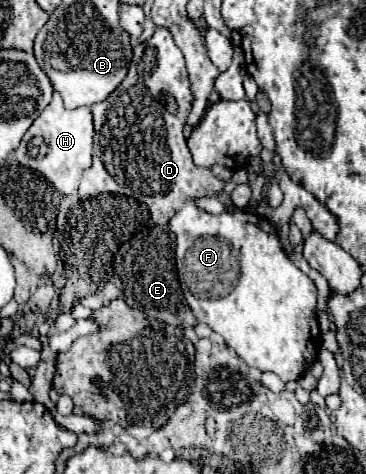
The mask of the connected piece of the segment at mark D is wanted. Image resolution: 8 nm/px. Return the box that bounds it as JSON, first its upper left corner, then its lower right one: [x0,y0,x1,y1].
[79,28,225,222]

